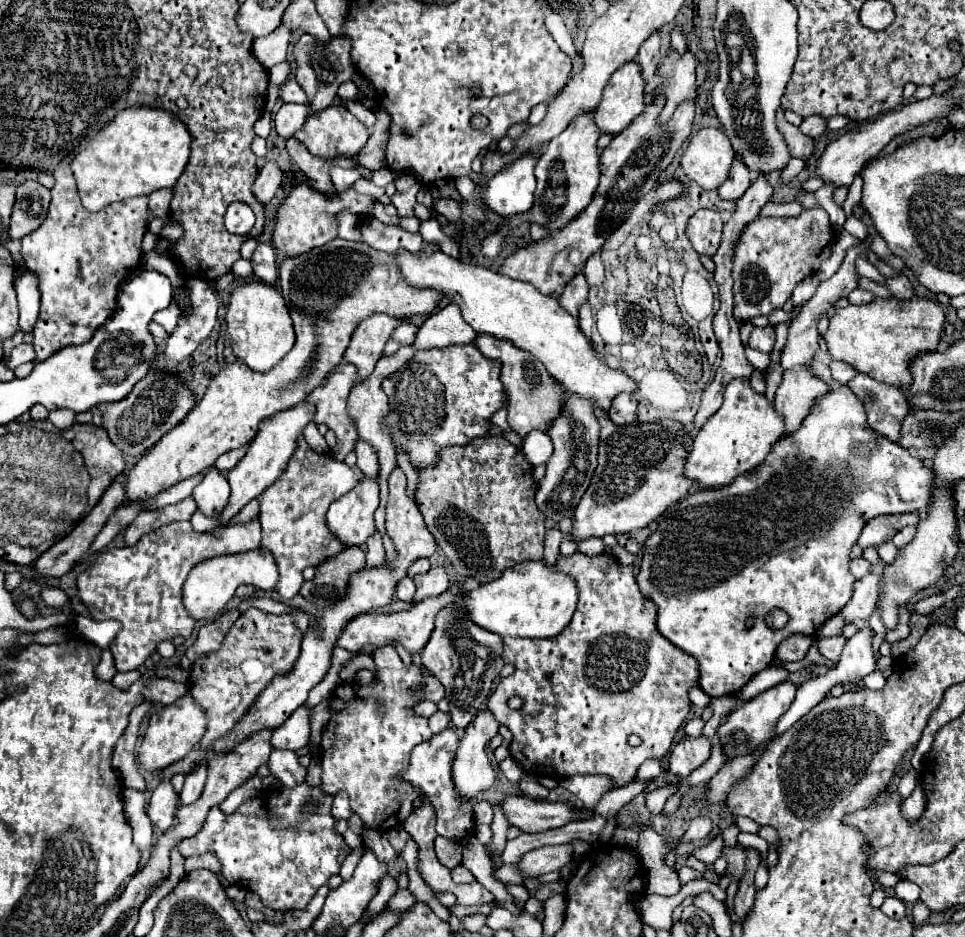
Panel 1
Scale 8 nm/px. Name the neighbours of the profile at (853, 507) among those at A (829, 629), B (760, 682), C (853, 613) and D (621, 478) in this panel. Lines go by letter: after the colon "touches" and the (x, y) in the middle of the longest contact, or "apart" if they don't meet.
A: touches (825, 621)
B: touches (752, 678)
C: touches (851, 595)
D: touches (681, 499)

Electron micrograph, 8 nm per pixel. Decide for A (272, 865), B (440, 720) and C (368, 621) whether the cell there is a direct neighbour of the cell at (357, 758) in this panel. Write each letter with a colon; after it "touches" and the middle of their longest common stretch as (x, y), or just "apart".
A: touches (324, 792)
B: touches (429, 727)
C: touches (382, 646)

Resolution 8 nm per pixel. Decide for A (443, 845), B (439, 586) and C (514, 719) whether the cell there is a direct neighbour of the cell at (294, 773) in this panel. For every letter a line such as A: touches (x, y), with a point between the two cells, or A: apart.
A: apart
B: apart
C: apart

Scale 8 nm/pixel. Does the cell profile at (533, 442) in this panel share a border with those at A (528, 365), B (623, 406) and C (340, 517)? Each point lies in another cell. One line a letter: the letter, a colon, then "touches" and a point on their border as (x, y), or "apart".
A: touches (535, 429)
B: apart
C: apart

